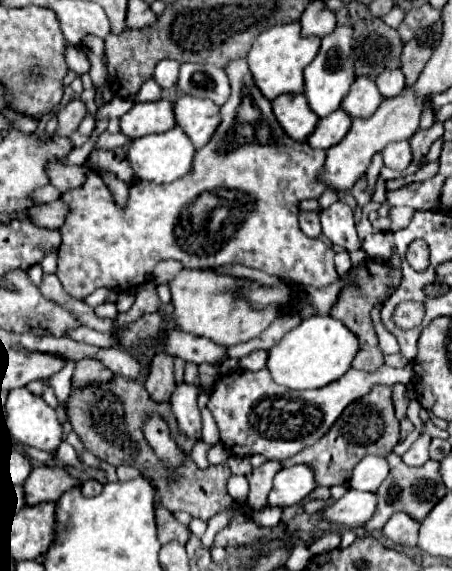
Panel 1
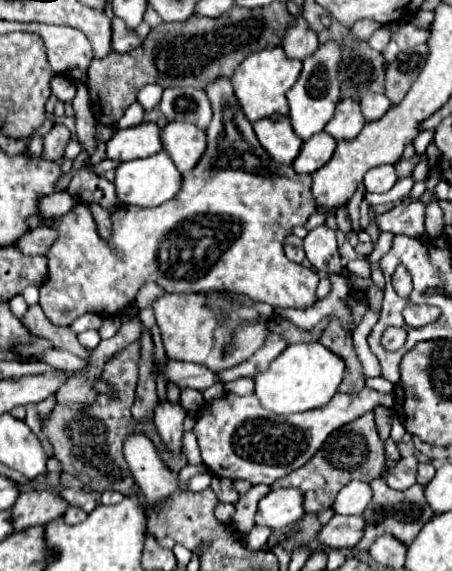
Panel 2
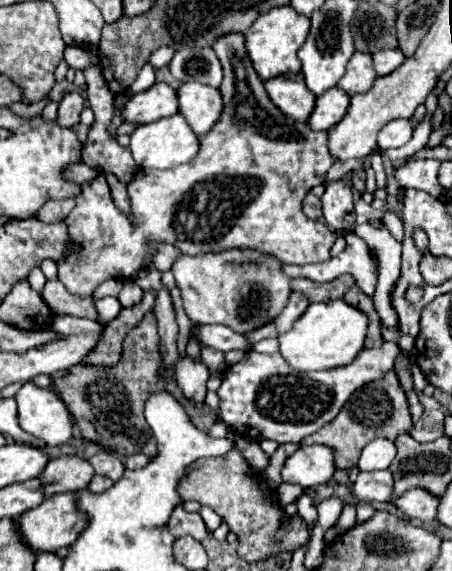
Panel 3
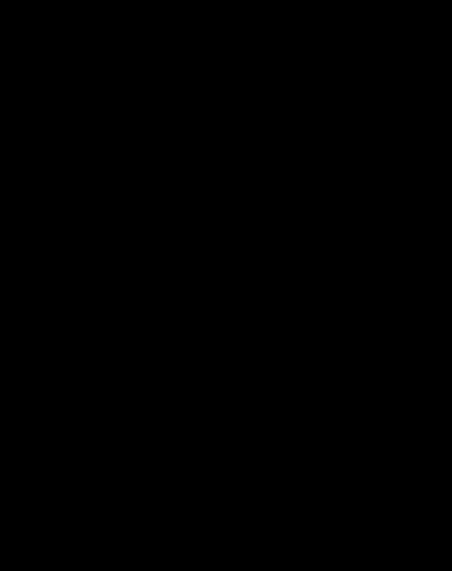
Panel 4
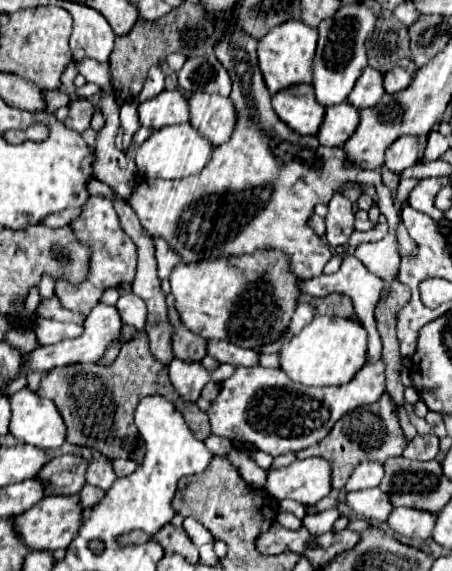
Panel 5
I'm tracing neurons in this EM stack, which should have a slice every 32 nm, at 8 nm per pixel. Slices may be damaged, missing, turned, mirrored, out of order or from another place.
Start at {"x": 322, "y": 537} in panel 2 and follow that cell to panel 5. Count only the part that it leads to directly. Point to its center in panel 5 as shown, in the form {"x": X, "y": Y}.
{"x": 371, "y": 504}

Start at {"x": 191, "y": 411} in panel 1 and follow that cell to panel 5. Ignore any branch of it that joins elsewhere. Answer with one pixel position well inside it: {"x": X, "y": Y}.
{"x": 189, "y": 378}

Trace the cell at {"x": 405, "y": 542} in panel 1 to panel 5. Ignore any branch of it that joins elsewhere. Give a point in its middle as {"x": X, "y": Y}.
{"x": 411, "y": 523}

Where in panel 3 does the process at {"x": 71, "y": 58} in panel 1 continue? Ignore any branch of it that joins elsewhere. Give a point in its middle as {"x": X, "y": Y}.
{"x": 78, "y": 58}

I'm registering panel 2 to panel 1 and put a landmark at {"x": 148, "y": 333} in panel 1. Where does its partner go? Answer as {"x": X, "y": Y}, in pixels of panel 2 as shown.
{"x": 132, "y": 359}

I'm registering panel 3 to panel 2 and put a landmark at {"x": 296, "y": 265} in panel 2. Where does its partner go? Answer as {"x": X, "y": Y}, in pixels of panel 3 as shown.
{"x": 313, "y": 223}

